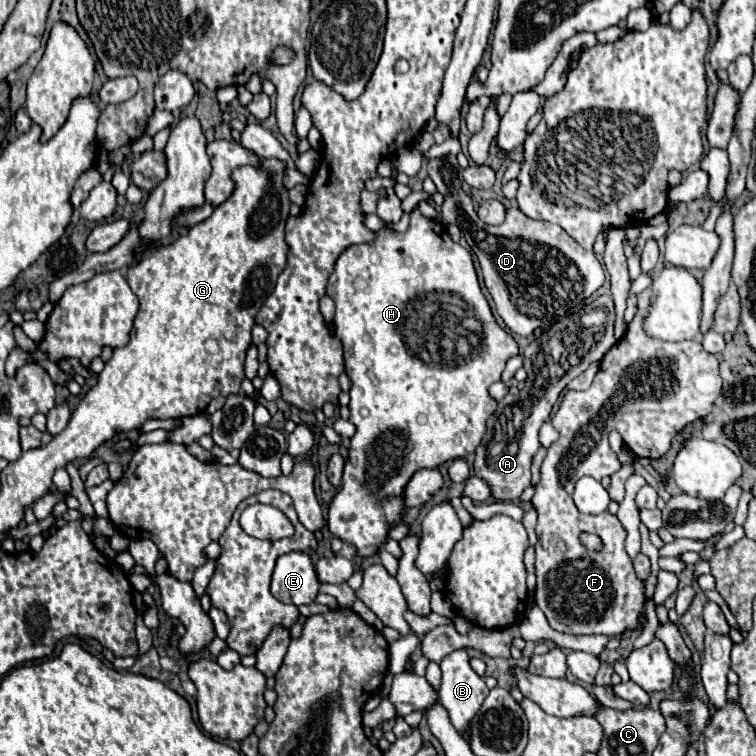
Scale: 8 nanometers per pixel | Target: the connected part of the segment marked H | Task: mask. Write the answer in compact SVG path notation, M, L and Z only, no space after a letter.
M415 206L411 212L411 220L409 220L409 228L401 234L389 228L381 228L375 232L375 240L371 244L357 244L357 246L349 246L335 262L335 270L329 276L329 284L327 284L327 296L335 302L335 318L333 318L333 328L335 328L335 336L341 340L343 344L343 358L345 358L345 372L351 378L351 390L349 390L349 422L355 424L357 432L353 434L351 442L349 442L349 458L345 460L345 470L343 470L343 484L341 490L337 492L337 496L333 498L331 506L329 506L329 518L327 518L327 528L329 534L335 538L341 538L343 542L349 542L355 546L355 556L361 560L373 558L377 556L377 552L383 548L383 544L389 538L389 530L393 526L397 526L405 512L407 506L403 504L403 484L407 484L407 480L411 480L411 476L421 470L421 468L437 468L449 460L457 460L467 456L469 452L475 452L475 448L481 444L481 438L485 434L485 424L487 418L495 412L497 402L489 396L489 386L497 380L501 380L501 372L505 368L507 358L519 354L517 350L517 342L513 340L513 336L509 332L505 332L493 318L491 308L487 304L487 298L483 296L481 288L479 288L479 280L477 280L477 272L475 272L475 264L473 264L473 256L461 246L455 244L445 226L425 218L419 208Z

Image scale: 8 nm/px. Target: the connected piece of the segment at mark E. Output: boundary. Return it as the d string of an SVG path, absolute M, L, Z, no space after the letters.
M289 552L277 558L271 594L285 604L311 604L319 592L319 580L311 558L303 552Z

